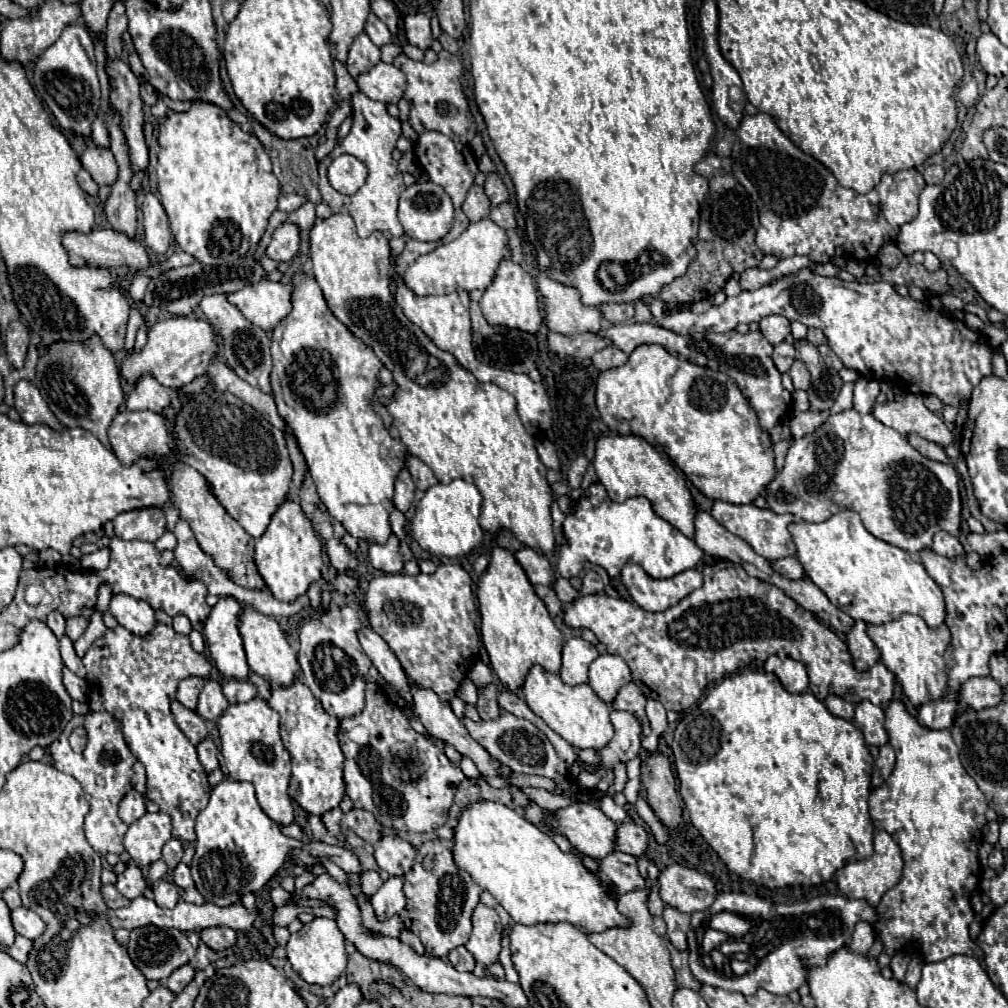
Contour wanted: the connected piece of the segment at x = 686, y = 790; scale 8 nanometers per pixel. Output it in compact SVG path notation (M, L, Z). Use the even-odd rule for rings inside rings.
M740 672L732 678L728 676L720 684L712 686L712 690L708 690L706 698L696 706L696 710L686 714L678 722L676 732L674 732L672 752L674 752L676 774L680 780L680 794L690 812L692 824L698 828L698 832L704 836L704 840L718 852L718 856L726 862L726 866L738 876L754 880L768 888L784 888L784 886L798 886L798 884L818 886L822 882L828 882L834 876L834 872L838 868L842 868L846 862L866 860L874 853L875 827L872 826L868 806L871 792L872 756L870 756L866 744L862 746L860 730L852 722L830 714L828 708L824 706L824 702L820 702L812 692L790 694L784 690L780 680L770 672Z

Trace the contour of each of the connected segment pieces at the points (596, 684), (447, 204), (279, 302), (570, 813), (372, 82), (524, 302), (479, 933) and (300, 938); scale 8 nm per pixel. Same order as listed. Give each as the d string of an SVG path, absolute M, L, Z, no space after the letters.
M604 654L598 656L588 670L588 684L594 688L598 698L602 698L608 706L614 702L618 690L626 686L630 678L630 668L620 656L614 654Z
M416 182L402 192L398 218L408 238L414 238L420 242L436 242L448 234L450 222L454 218L454 208L452 208L450 196L442 190L442 186L432 184L432 182Z
M260 280L238 292L230 292L228 302L234 304L246 320L254 322L254 326L272 330L290 312L290 284Z
M576 802L568 808L552 812L548 826L566 836L582 854L590 858L606 858L616 850L618 822L610 820L594 804Z
M378 62L372 70L358 76L358 88L370 100L384 104L398 104L406 90L406 76L394 64Z
M504 260L500 264L494 282L486 288L486 292L484 292L482 300L480 300L480 308L482 308L484 318L488 322L518 328L518 330L526 330L530 334L536 334L540 324L542 324L536 284L534 284L532 276L520 264L514 264L512 260Z
M478 904L472 914L472 934L466 942L466 948L474 954L476 962L488 966L498 960L500 954L500 938L502 938L502 924L500 916L494 908Z
M316 918L310 924L304 924L302 930L294 932L288 940L288 960L294 972L308 984L330 986L340 978L346 970L346 950L344 950L344 934L338 930L336 922L330 918Z

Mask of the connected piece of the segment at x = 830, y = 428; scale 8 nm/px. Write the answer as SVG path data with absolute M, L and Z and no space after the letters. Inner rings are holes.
M854 408L832 414L818 430L794 442L784 470L766 486L764 494L770 510L794 514L806 522L824 522L844 506L856 510L870 534L912 554L928 548L940 528L954 536L960 530L962 506L956 470L924 458L894 428Z

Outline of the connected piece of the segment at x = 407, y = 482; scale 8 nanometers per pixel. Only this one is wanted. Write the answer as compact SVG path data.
M402 468L402 472L398 474L396 478L396 492L394 492L394 506L402 512L406 512L412 504L412 498L414 498L414 482L412 482L412 476L406 468Z

